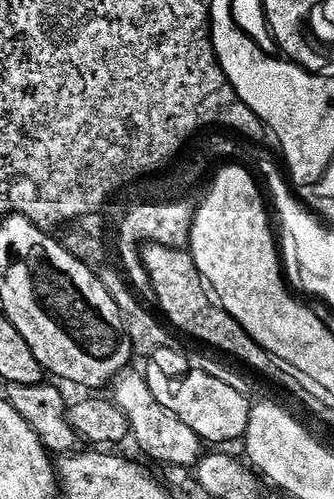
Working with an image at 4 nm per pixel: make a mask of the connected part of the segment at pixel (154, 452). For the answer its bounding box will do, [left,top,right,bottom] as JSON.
[109,368,201,467]

